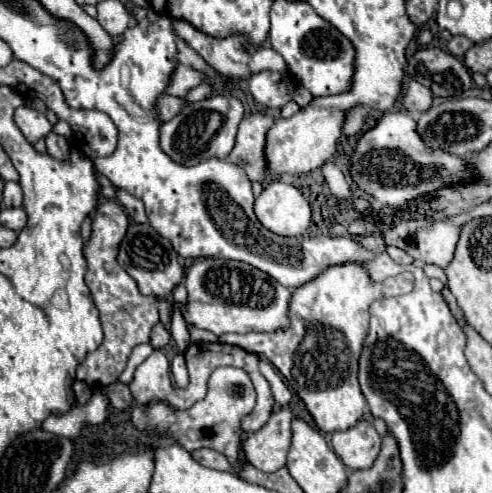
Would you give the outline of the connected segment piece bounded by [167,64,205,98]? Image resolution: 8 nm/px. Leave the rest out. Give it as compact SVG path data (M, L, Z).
M179 64L177 66L177 72L173 74L173 80L171 80L169 88L167 88L167 94L183 98L183 96L187 96L189 90L193 90L195 86L199 86L203 80L205 80L205 74L203 72L197 72L191 66Z

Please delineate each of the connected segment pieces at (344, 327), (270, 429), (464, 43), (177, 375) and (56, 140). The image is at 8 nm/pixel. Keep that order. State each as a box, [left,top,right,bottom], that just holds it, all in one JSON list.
[[219,264,415,432],[243,408,293,472],[447,36,473,58],[171,354,189,384],[45,132,69,160]]

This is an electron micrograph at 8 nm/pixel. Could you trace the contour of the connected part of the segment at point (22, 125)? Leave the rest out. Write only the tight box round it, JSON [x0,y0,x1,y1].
[15,106,51,144]

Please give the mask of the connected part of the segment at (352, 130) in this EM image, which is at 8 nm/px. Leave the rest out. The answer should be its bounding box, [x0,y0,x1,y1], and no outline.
[342,106,368,136]

